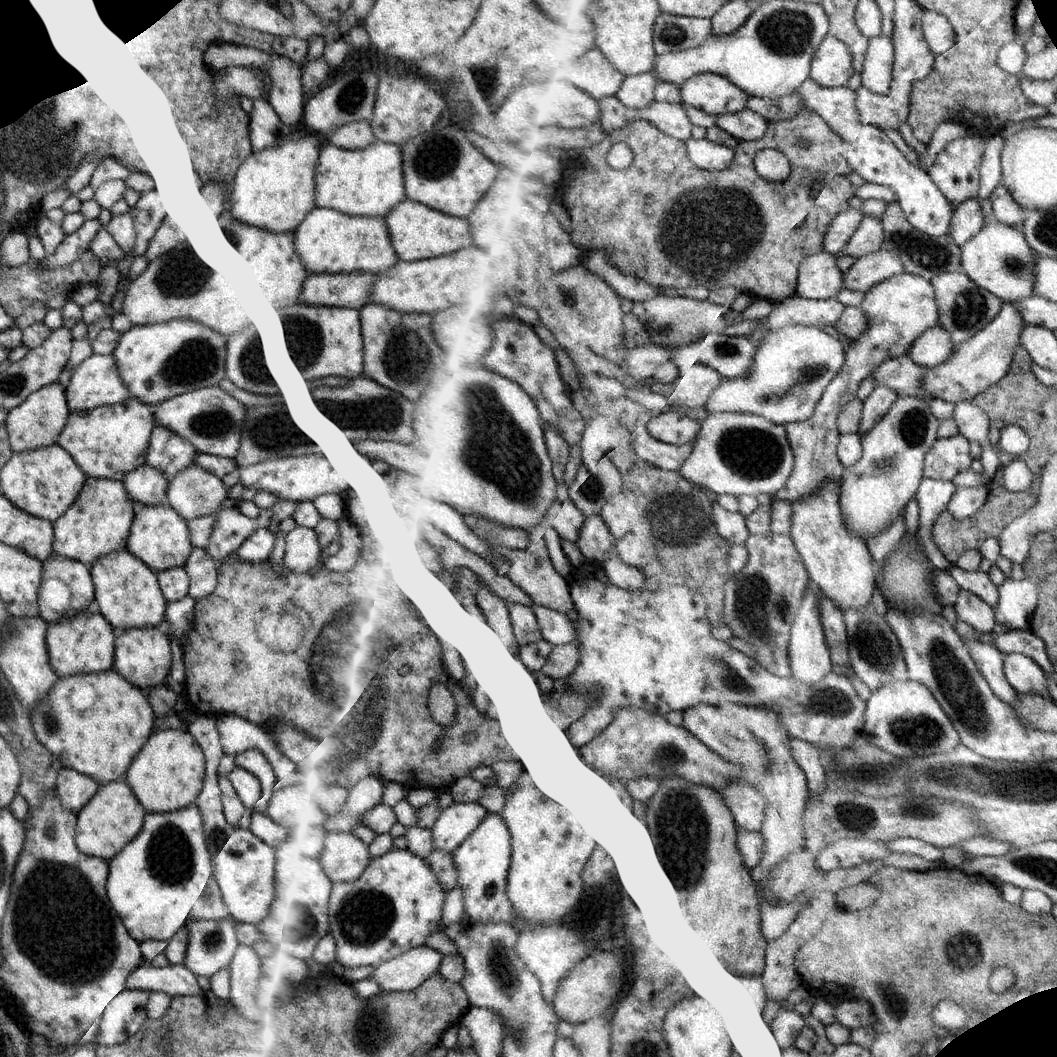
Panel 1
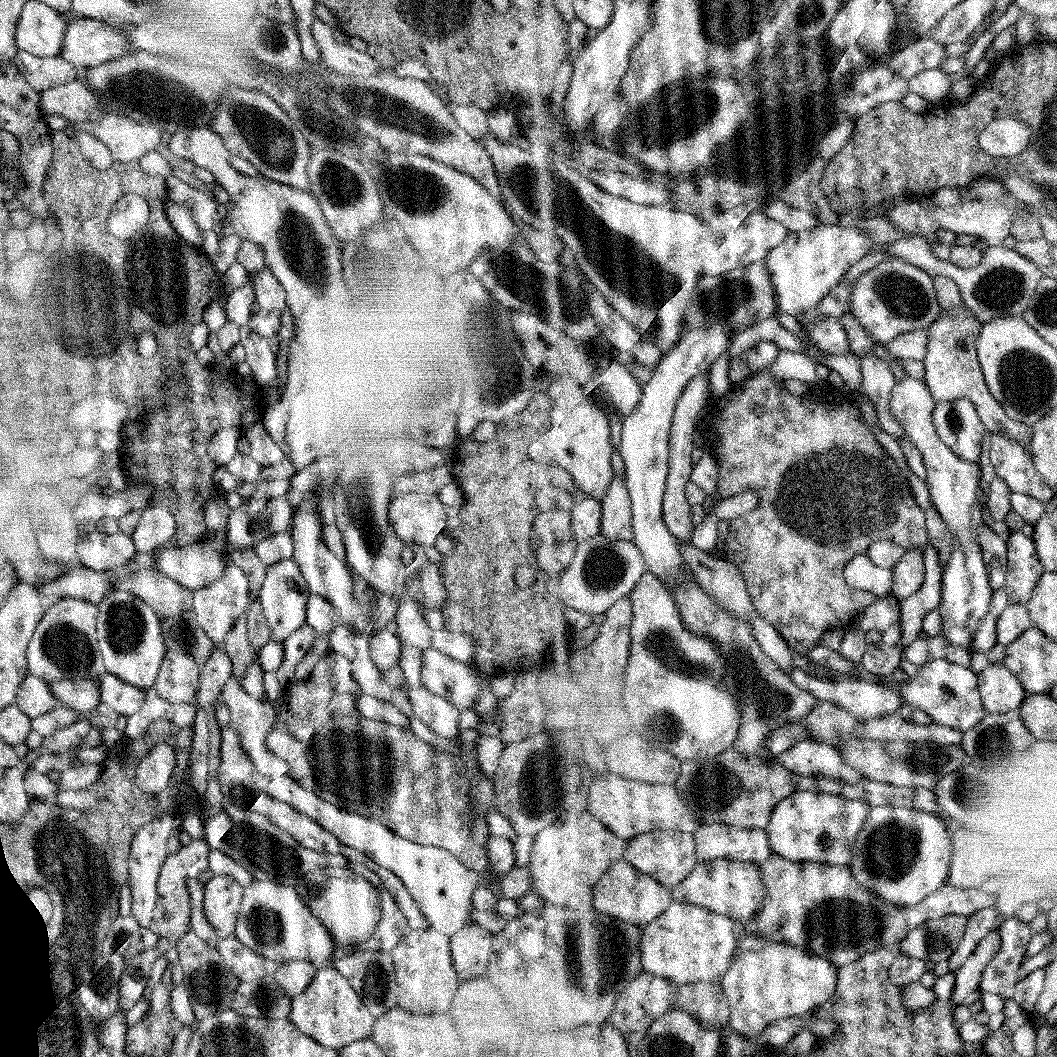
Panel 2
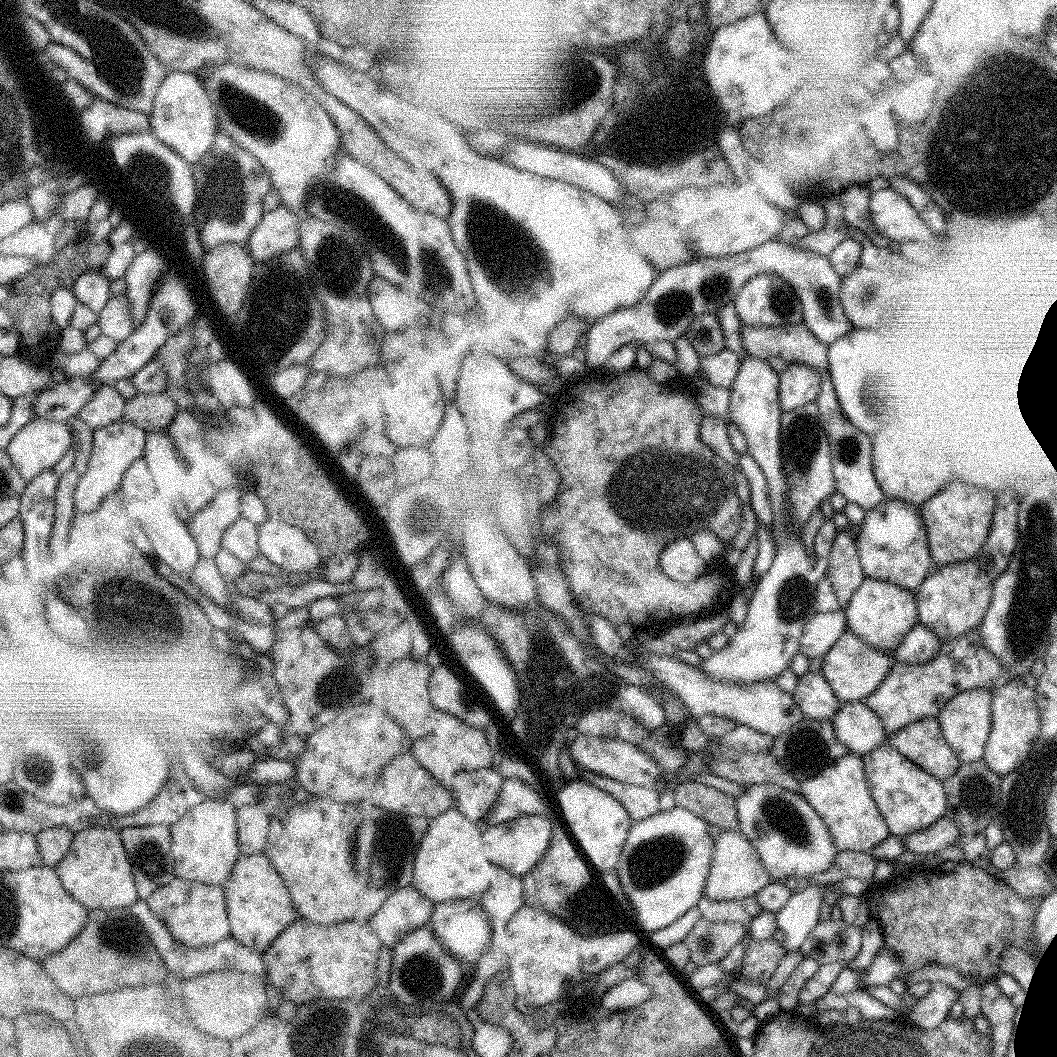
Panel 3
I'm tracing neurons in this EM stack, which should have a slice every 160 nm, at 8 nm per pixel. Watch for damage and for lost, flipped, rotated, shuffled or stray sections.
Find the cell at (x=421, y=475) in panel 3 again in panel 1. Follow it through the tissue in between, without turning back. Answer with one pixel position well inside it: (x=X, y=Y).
(x=594, y=538)

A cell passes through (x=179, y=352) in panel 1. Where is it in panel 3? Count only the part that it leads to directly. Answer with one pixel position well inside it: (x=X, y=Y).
(x=665, y=861)

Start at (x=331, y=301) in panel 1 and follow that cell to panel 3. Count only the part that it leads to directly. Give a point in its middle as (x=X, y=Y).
(x=515, y=800)

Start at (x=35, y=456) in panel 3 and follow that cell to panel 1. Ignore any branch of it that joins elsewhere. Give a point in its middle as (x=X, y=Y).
(x=899, y=308)

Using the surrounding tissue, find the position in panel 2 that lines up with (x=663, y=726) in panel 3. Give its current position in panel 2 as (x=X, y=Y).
(x=861, y=733)

